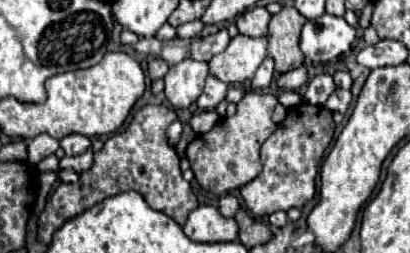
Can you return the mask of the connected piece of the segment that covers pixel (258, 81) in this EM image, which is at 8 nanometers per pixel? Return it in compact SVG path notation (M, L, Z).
M267 57L261 63L261 67L255 71L255 75L251 79L251 87L253 89L265 89L265 87L269 87L271 79L273 79L273 61Z

